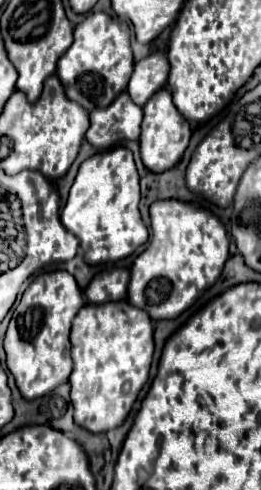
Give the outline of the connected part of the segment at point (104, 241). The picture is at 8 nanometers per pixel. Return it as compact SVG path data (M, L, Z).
M118 146L94 154L80 164L60 220L66 230L70 230L80 240L88 264L116 262L130 256L148 240L148 230L140 218L138 202L140 184L132 152L124 146Z

